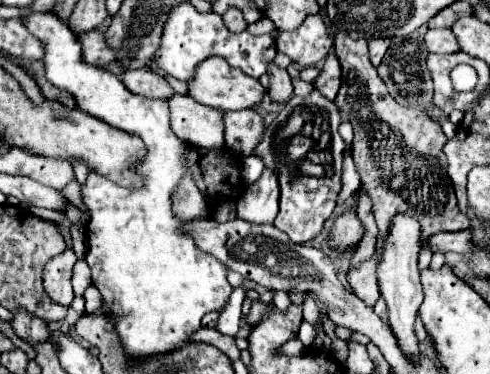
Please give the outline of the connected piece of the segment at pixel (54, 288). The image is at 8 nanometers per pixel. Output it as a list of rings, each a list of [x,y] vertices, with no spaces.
[[[66,249],[58,257],[52,257],[44,267],[44,289],[50,295],[50,299],[60,305],[70,305],[74,299],[70,285],[74,263],[76,263],[74,251]]]

